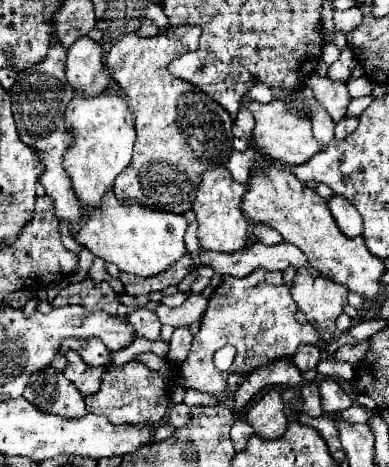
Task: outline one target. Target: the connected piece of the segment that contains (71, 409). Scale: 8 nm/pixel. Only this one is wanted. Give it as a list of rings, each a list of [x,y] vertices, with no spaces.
[[[52,366],[30,376],[28,386],[24,388],[24,398],[40,410],[64,418],[80,418],[86,414],[84,396],[68,378],[64,378],[62,372]]]

